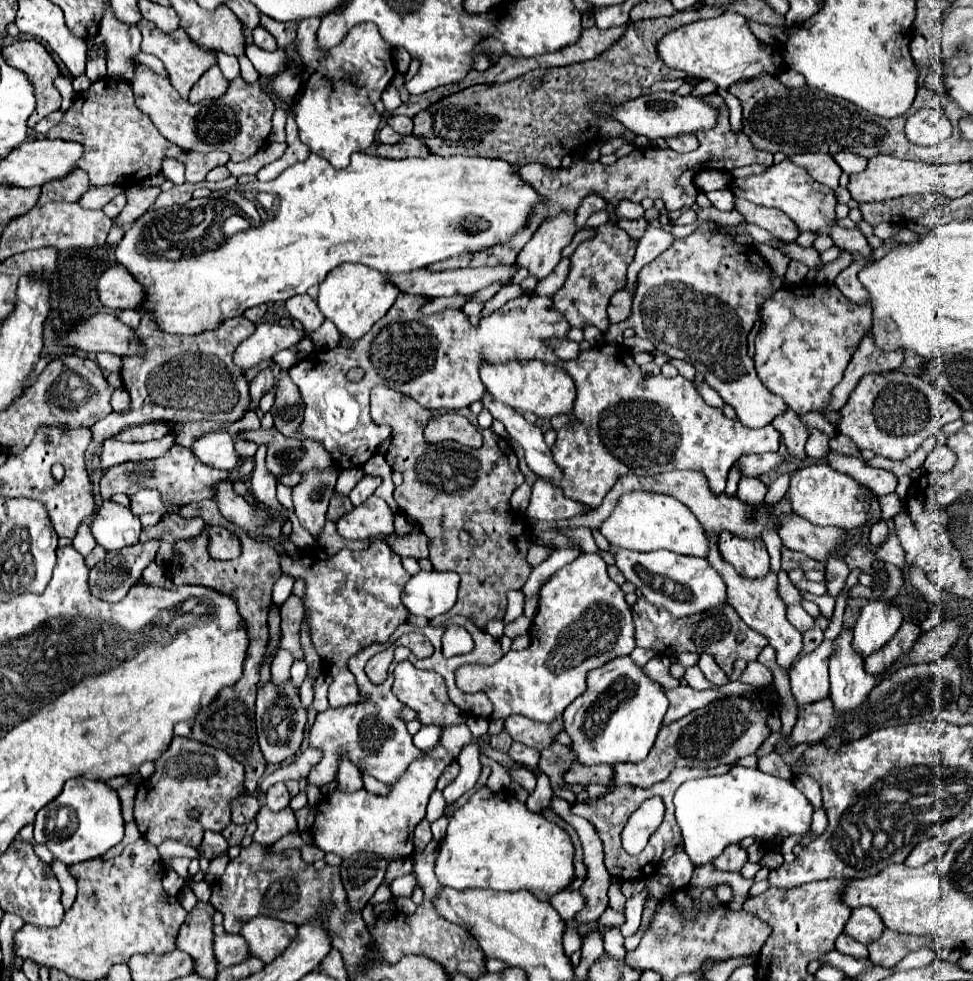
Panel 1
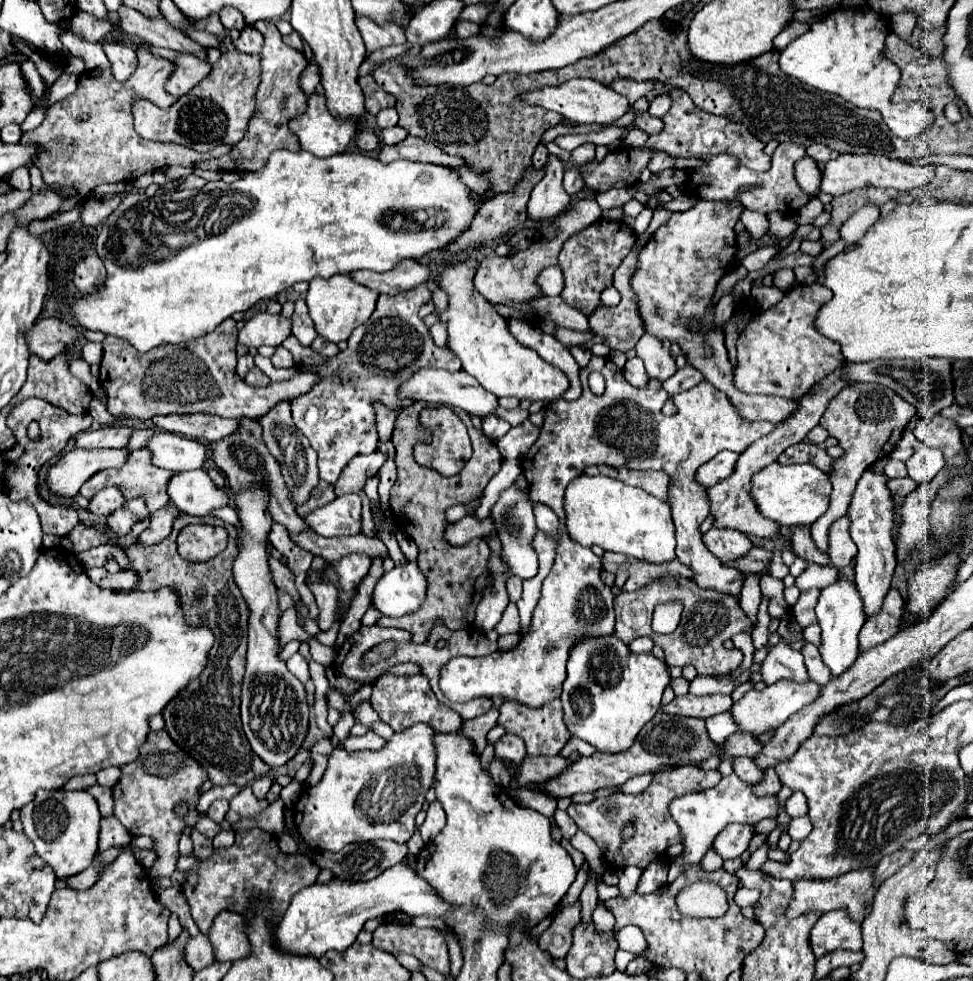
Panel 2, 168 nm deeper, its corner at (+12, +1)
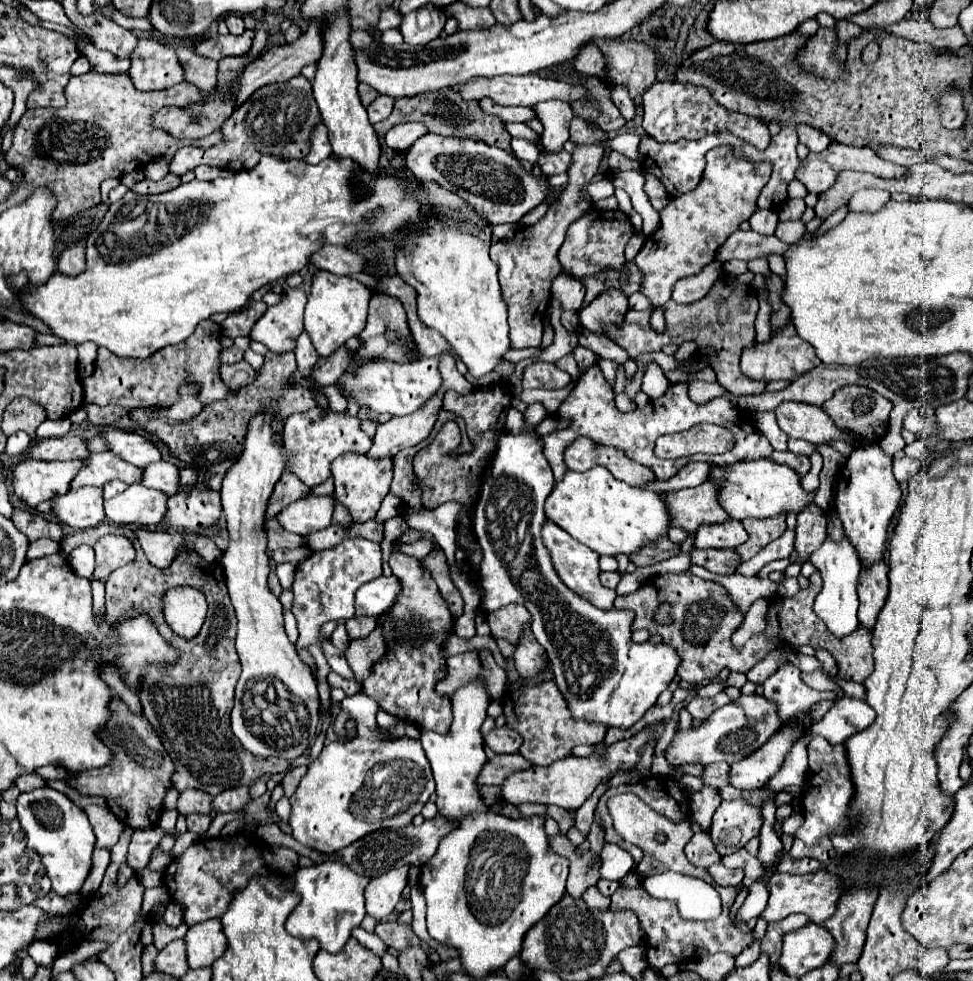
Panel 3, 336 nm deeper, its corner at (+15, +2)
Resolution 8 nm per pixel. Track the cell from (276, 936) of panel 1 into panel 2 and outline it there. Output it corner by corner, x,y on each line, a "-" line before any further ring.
220,912
208,934
218,962
236,962
250,954
246,918
236,912

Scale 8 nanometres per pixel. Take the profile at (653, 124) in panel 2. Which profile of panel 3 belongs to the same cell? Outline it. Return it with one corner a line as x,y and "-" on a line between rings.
621,85
613,87
613,89
611,89
611,101
617,105
617,109
621,111
621,115
623,115
627,121
633,119
633,115
635,115
635,103
631,101
627,87
621,87

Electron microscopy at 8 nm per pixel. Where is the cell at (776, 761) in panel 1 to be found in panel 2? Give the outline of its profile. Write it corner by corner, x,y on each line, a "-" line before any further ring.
736,758
734,760
734,772
744,780
744,782
750,782
750,784
758,784
766,772
760,772
760,768
756,768
756,762
752,758

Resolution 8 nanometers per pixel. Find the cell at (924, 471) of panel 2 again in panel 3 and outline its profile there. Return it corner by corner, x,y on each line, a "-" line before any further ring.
903,457
893,461
893,473
899,483
907,483
911,477
915,477
923,469
923,461
913,457

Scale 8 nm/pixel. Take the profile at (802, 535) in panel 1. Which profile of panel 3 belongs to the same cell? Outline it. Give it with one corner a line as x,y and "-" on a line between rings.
707,481
693,489
667,493
667,497
661,499
667,507
671,527
681,527
689,533
693,533
699,525
723,523
729,519
717,501
717,487

